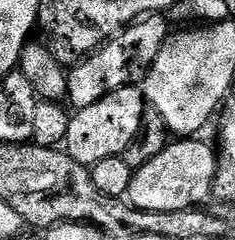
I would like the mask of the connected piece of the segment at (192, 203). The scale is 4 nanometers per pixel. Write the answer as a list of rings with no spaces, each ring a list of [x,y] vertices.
[[[183,137],[178,141],[168,143],[167,148],[149,165],[134,172],[126,198],[137,209],[150,211],[172,211],[173,209],[189,209],[203,207],[206,199],[213,195],[213,181],[217,169],[216,148],[202,143],[199,137]]]

